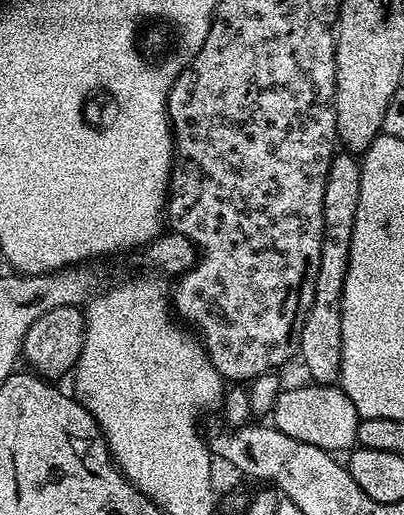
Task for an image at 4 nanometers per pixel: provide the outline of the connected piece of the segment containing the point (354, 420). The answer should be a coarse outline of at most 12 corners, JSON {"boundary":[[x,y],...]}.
{"boundary":[[339,385],[281,390],[271,426],[333,453],[361,418]]}

